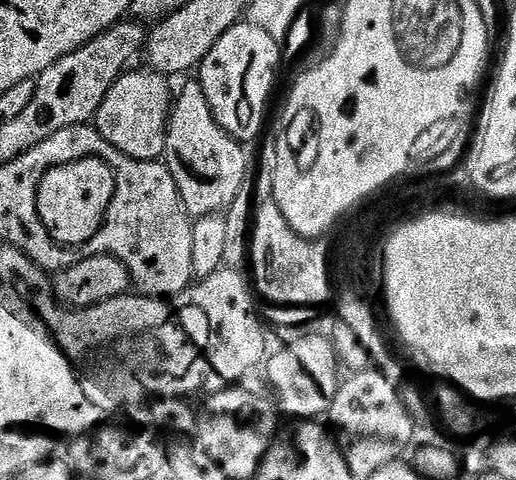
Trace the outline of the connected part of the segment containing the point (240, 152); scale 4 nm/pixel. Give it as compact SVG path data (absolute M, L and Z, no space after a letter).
M191 78L191 81L180 92L178 89L173 100L171 119L167 122L165 163L167 169L173 174L173 182L177 182L181 202L191 217L226 213L228 211L226 208L238 198L239 191L242 190L243 183L247 180L247 152L243 148L246 147L240 141L234 140L213 116L209 98L205 96L205 90L199 84L198 79Z

